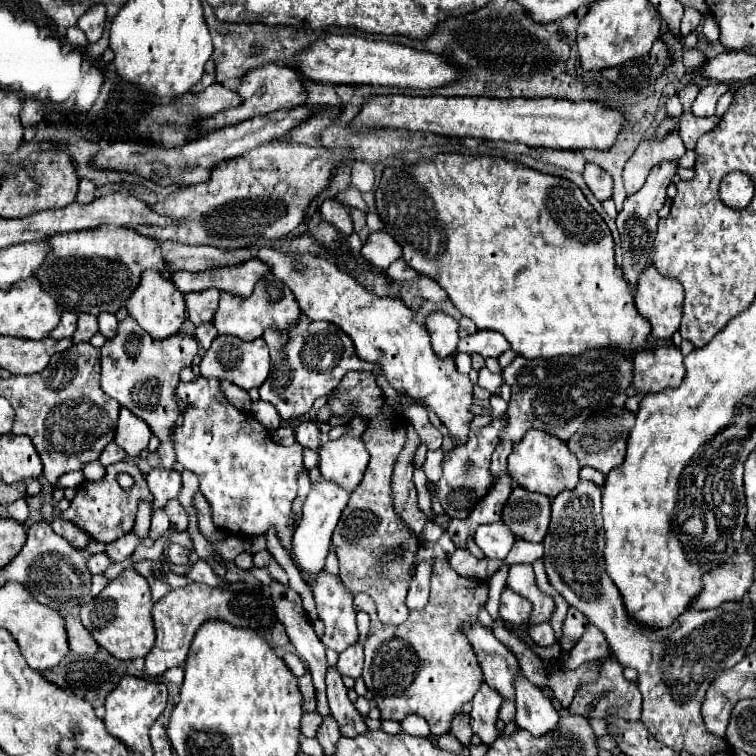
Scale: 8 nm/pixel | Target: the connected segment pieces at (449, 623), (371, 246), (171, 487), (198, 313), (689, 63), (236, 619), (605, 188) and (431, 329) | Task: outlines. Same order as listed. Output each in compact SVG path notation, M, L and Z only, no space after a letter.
M436 559L434 571L432 571L432 585L430 585L430 599L422 611L412 611L406 623L402 625L384 625L376 619L372 619L370 633L364 641L364 673L362 679L370 691L370 697L374 697L380 717L402 721L406 715L420 715L428 721L432 737L438 737L442 733L450 731L452 717L462 713L462 705L466 701L472 701L474 693L484 681L484 675L480 671L480 665L476 663L474 649L470 647L466 635L458 629L462 623L470 623L478 617L478 609L488 599L488 583L478 579L466 579L458 575L448 561Z
M378 231L366 239L360 253L372 267L388 269L390 263L402 257L402 247L386 231Z
M164 467L150 469L150 473L146 475L146 481L148 481L150 493L154 495L152 507L156 507L156 509L162 509L166 505L166 501L178 497L178 493L182 489L180 473L172 471L172 469L164 469Z
M214 289L198 291L198 293L186 293L184 299L186 299L186 311L188 311L190 321L194 325L212 321L214 311L218 307L218 297L220 297L220 291L214 291Z
M682 47L682 63L688 71L698 71L698 67L702 67L702 63L706 63L706 57L700 49Z
M188 583L186 587L178 587L168 591L160 601L152 607L152 619L156 629L156 643L152 651L146 655L146 673L150 677L162 675L166 669L182 665L188 655L188 645L192 643L198 627L208 619L224 619L236 627L250 627L260 631L262 627L272 623L272 601L264 597L262 587L256 583L232 583L224 587L208 587L204 583Z
M586 163L584 181L586 181L586 185L590 187L590 191L594 193L594 197L600 203L612 199L612 179L602 167L598 167L594 163Z
M436 311L434 315L428 315L426 329L432 337L432 349L438 357L450 357L456 353L458 345L458 321L448 317L442 311Z

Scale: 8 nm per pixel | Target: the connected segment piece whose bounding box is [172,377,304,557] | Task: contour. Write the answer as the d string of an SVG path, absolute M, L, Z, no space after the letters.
M200 377L192 383L180 383L176 389L177 396L183 401L192 403L184 411L184 425L174 431L174 449L176 461L184 465L184 469L192 471L200 479L200 491L204 499L210 503L212 521L222 531L232 531L230 535L248 539L264 535L270 527L276 529L280 545L292 557L292 533L296 529L296 515L292 511L292 503L298 497L298 473L304 469L302 465L302 447L290 445L282 447L270 441L268 429L256 421L254 415L238 411L228 403L220 389L220 379Z

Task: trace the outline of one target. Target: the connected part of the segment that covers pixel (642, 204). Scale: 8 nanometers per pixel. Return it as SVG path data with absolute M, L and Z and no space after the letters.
M670 161L658 163L658 167L654 167L654 171L650 171L644 187L624 201L624 209L616 217L618 233L620 233L620 239L622 239L622 269L624 269L624 279L630 285L636 285L640 273L650 263L652 247L654 247L654 235L656 235L656 227L658 227L658 211L664 207L664 203L668 199L666 187L670 185L670 181L676 175L676 171L678 171L678 163L670 163Z

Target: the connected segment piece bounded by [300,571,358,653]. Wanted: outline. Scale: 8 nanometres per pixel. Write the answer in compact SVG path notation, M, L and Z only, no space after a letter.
M320 571L318 575L310 575L310 573L302 573L302 579L312 587L314 599L316 599L316 607L318 607L318 615L326 625L322 643L334 651L344 651L346 647L350 647L352 643L358 641L358 629L356 629L356 609L352 605L352 593L342 585L342 579L338 575L332 575L328 571Z

